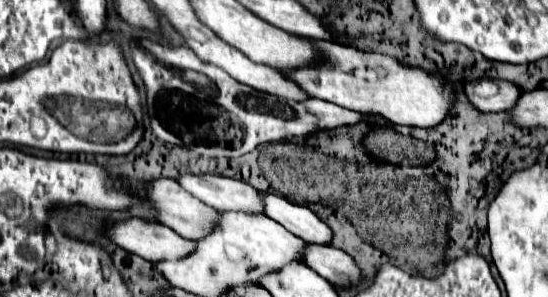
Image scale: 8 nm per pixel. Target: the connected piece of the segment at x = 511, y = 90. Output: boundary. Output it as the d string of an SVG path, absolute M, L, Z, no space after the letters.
M500 81L498 83L498 93L492 97L480 97L474 93L474 83L466 83L464 91L468 101L472 103L474 109L480 109L482 113L498 113L498 111L508 111L514 107L514 103L520 97L520 91L516 85L508 83L508 81Z

